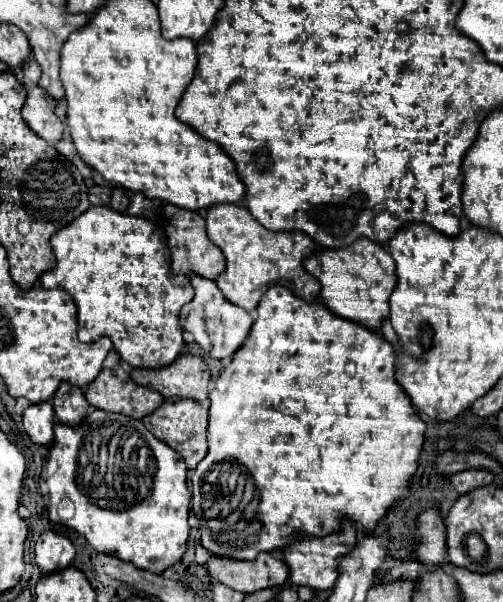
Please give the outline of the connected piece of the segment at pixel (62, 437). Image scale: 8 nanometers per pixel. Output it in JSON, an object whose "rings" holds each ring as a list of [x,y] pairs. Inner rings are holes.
{"rings":[[[42,402],[28,406],[22,418],[24,430],[34,444],[50,444],[54,432],[54,442],[50,444],[40,474],[40,492],[46,496],[48,508],[58,508],[58,522],[64,521],[62,524],[80,532],[94,550],[116,556],[124,562],[132,562],[134,566],[154,574],[162,574],[166,568],[182,560],[190,534],[190,492],[186,486],[188,468],[176,450],[170,450],[168,444],[146,430],[140,420],[128,418],[124,414],[92,410],[82,420],[82,426],[54,426],[52,404]],[[64,498],[72,500],[74,506],[64,506]]]}

